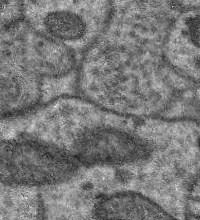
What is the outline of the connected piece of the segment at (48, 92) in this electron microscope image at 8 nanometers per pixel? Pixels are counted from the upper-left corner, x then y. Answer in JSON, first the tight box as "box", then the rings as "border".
{"box":[39,51,84,105],"border":[[[72,51],[74,66],[59,76],[44,76],[40,81],[39,104],[45,105],[59,97],[79,96],[78,72],[84,51]]]}

